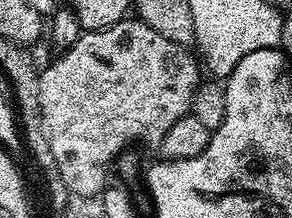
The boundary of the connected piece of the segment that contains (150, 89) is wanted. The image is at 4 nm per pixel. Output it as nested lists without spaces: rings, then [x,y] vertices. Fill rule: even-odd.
[[[125,17],[120,19],[114,25],[110,25],[101,31],[84,31],[74,41],[72,47],[63,50],[47,68],[41,70],[40,80],[38,81],[38,105],[42,105],[42,121],[44,122],[44,132],[48,135],[50,141],[50,153],[54,153],[54,161],[58,161],[58,173],[64,182],[64,188],[67,189],[69,196],[76,197],[81,195],[84,199],[92,199],[105,190],[106,182],[104,178],[108,175],[108,166],[110,168],[117,162],[119,157],[129,150],[131,143],[136,143],[141,139],[144,143],[159,144],[162,137],[166,137],[166,129],[178,121],[178,117],[189,114],[192,109],[192,98],[196,92],[196,86],[202,81],[200,67],[196,64],[197,56],[188,52],[189,48],[183,43],[170,41],[170,37],[162,37],[158,29],[150,29],[138,17]]]

